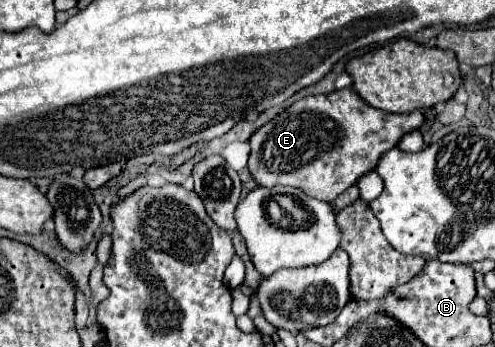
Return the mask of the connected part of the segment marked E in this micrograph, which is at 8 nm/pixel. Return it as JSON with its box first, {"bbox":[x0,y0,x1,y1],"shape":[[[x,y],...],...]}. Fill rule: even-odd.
{"bbox":[249,87,423,203],"shape":[[[349,87],[327,95],[309,95],[295,101],[251,135],[249,171],[261,187],[291,185],[331,203],[373,171],[379,159],[397,147],[403,135],[419,129],[423,121],[421,111],[405,115],[373,109]]]}

